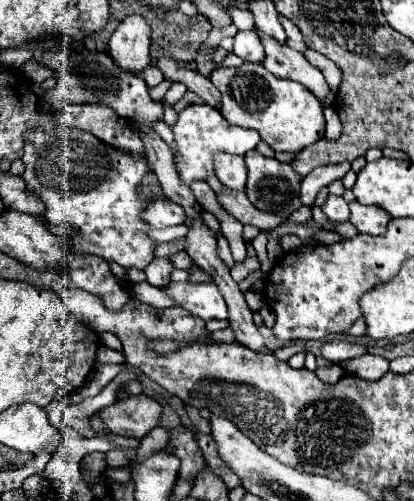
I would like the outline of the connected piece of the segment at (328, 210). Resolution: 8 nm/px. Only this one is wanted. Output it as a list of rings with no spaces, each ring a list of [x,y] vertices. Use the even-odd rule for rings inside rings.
[[[329,195],[325,199],[325,203],[321,205],[321,209],[329,217],[329,221],[333,221],[333,223],[341,223],[341,221],[349,219],[349,207],[347,207],[345,199],[339,195]]]

